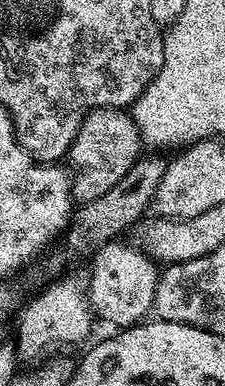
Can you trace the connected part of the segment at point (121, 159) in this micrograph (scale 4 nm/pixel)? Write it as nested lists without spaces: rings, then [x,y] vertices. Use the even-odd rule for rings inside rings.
[[[94,108],[85,115],[69,148],[67,164],[71,169],[72,199],[78,205],[83,205],[107,194],[107,190],[111,190],[111,186],[115,186],[115,182],[119,182],[119,178],[131,170],[142,152],[143,141],[137,124],[126,109]]]

